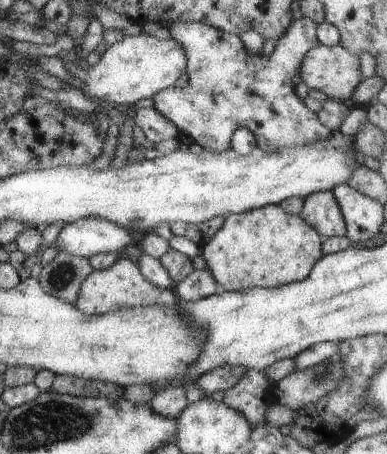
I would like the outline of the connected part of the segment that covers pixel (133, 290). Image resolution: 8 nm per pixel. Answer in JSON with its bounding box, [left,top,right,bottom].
[74,254,175,315]

